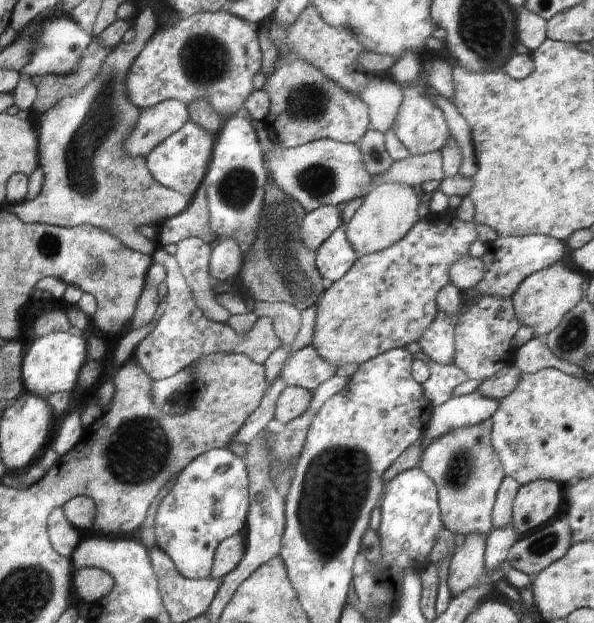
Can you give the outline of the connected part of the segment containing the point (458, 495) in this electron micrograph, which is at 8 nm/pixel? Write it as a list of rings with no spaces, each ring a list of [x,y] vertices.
[[[487,418],[474,426],[454,428],[434,440],[430,446],[426,446],[421,456],[418,466],[438,486],[443,523],[450,532],[463,536],[480,534],[486,540],[487,534],[494,528],[493,506],[506,470],[491,443],[493,427],[494,421]]]

